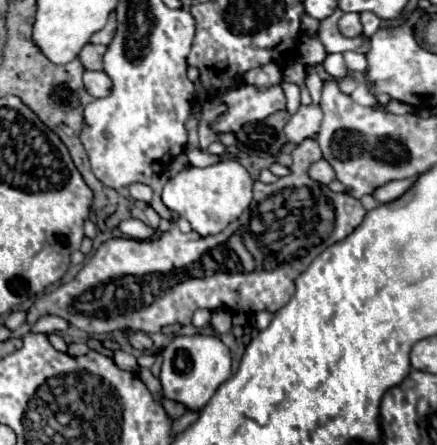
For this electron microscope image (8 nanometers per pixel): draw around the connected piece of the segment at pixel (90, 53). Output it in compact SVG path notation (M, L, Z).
M84 45L78 59L82 61L84 69L92 69L92 71L102 71L102 55L104 55L106 47L104 45Z

